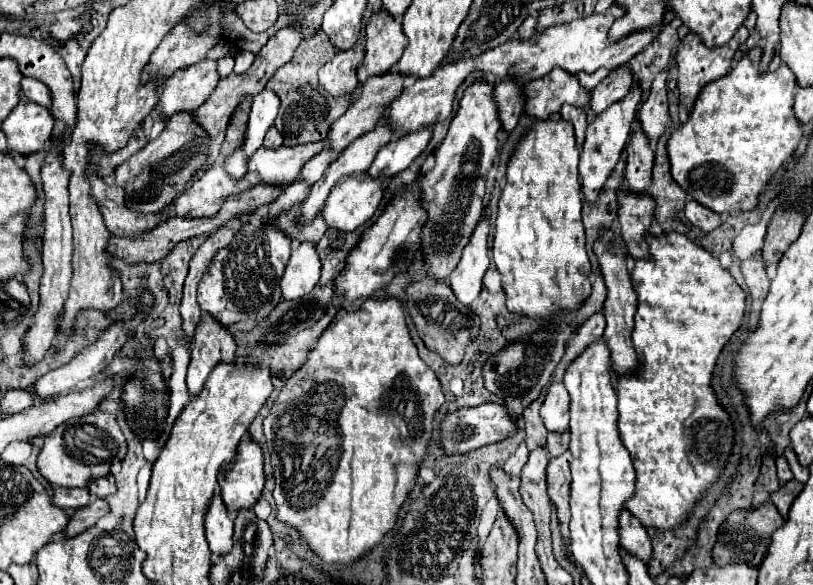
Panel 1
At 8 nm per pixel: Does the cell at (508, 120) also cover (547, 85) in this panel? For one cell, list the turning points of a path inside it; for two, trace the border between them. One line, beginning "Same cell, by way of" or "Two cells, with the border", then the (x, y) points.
Two cells, with the border (522, 85), (522, 92), (524, 97), (523, 113)

